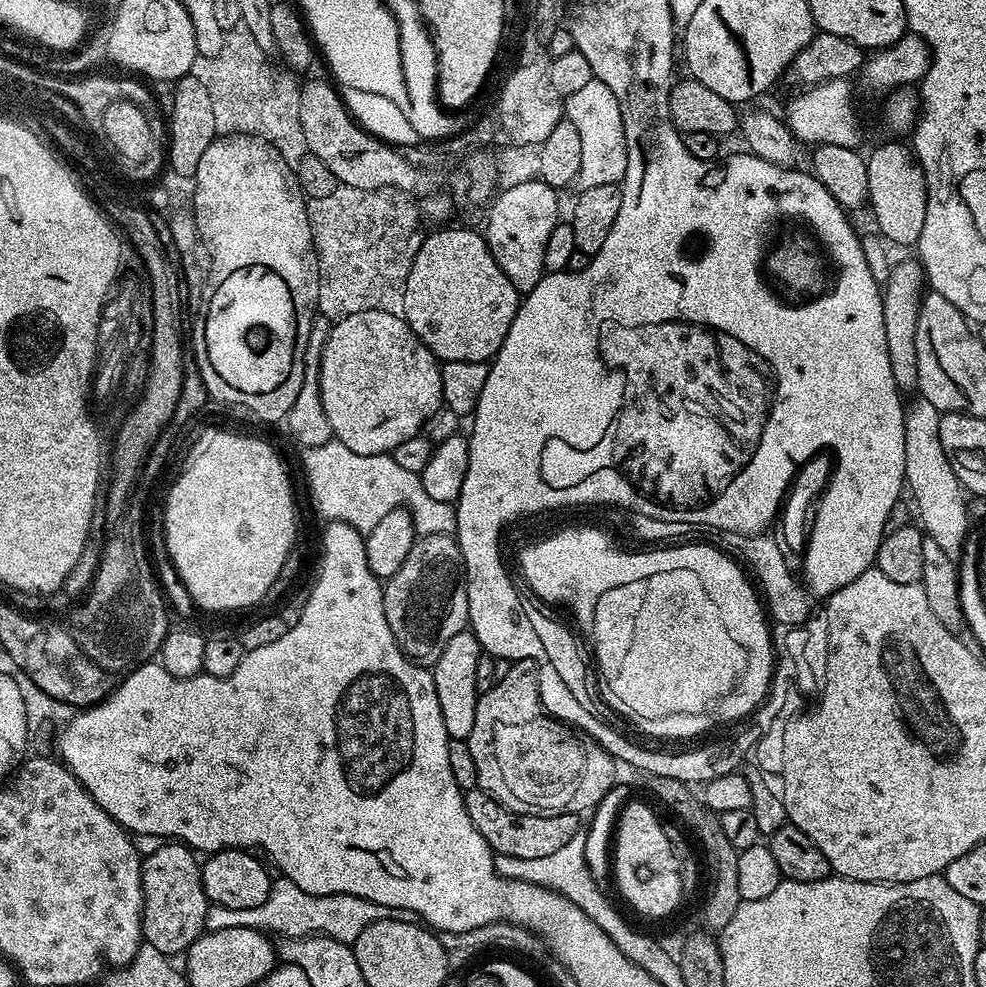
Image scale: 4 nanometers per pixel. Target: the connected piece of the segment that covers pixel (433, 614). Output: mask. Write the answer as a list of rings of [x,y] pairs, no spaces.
[[[430,534],[420,536],[416,545],[406,554],[406,562],[398,566],[398,574],[394,574],[383,585],[384,609],[386,622],[390,622],[390,630],[408,659],[416,664],[431,666],[438,662],[438,654],[446,647],[446,642],[454,638],[454,634],[465,631],[468,622],[468,583],[464,581],[464,559],[455,535]]]

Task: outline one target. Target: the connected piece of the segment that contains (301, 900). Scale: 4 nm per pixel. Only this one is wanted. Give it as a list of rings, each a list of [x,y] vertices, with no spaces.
[[[287,878],[272,880],[272,888],[268,892],[266,902],[262,906],[254,906],[246,910],[234,910],[224,908],[220,904],[212,904],[206,914],[205,929],[230,930],[234,926],[246,926],[247,928],[259,928],[265,933],[281,932],[284,938],[298,936],[329,936],[346,945],[353,945],[362,934],[366,926],[370,926],[379,920],[387,920],[390,910],[381,904],[375,904],[369,900],[358,898],[354,894],[330,894],[329,896],[315,896],[306,894],[296,883]]]

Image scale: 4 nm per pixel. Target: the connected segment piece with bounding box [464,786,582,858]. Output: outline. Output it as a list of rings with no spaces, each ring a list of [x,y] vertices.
[[[477,786],[464,792],[466,814],[470,814],[470,822],[474,822],[474,830],[486,838],[496,856],[510,858],[547,858],[555,852],[574,834],[582,830],[581,817],[575,812],[553,812],[551,814],[537,814],[532,810],[517,810],[507,808],[496,797]]]

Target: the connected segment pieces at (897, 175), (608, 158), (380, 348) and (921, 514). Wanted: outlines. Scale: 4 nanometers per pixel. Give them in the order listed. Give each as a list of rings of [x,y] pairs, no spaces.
[[[907,143],[880,144],[872,153],[867,153],[867,176],[870,177],[868,208],[876,220],[876,228],[889,245],[914,246],[926,223],[926,174],[918,162],[916,153]]]
[[[595,78],[587,82],[563,101],[563,115],[574,122],[582,138],[582,167],[576,184],[581,189],[620,184],[626,174],[626,134],[622,130],[622,110],[618,110],[618,98],[610,94],[610,86]]]
[[[362,310],[362,314],[348,314],[341,316],[333,323],[330,334],[326,338],[326,346],[322,350],[320,359],[320,393],[322,394],[322,410],[326,410],[326,418],[330,422],[330,430],[338,443],[342,443],[349,450],[362,455],[391,454],[394,446],[406,442],[406,438],[414,438],[425,431],[426,425],[433,414],[444,403],[442,398],[442,378],[440,377],[441,361],[414,334],[414,330],[404,321],[403,315],[395,316],[386,310]]]
[[[913,395],[911,401],[907,401],[904,409],[904,441],[906,442],[906,470],[904,482],[911,499],[914,501],[914,512],[926,533],[927,539],[938,542],[942,550],[953,558],[959,557],[964,550],[964,544],[970,533],[970,519],[967,514],[966,489],[954,474],[954,466],[946,458],[946,449],[942,446],[942,438],[938,438],[938,426],[941,413],[922,395]]]

